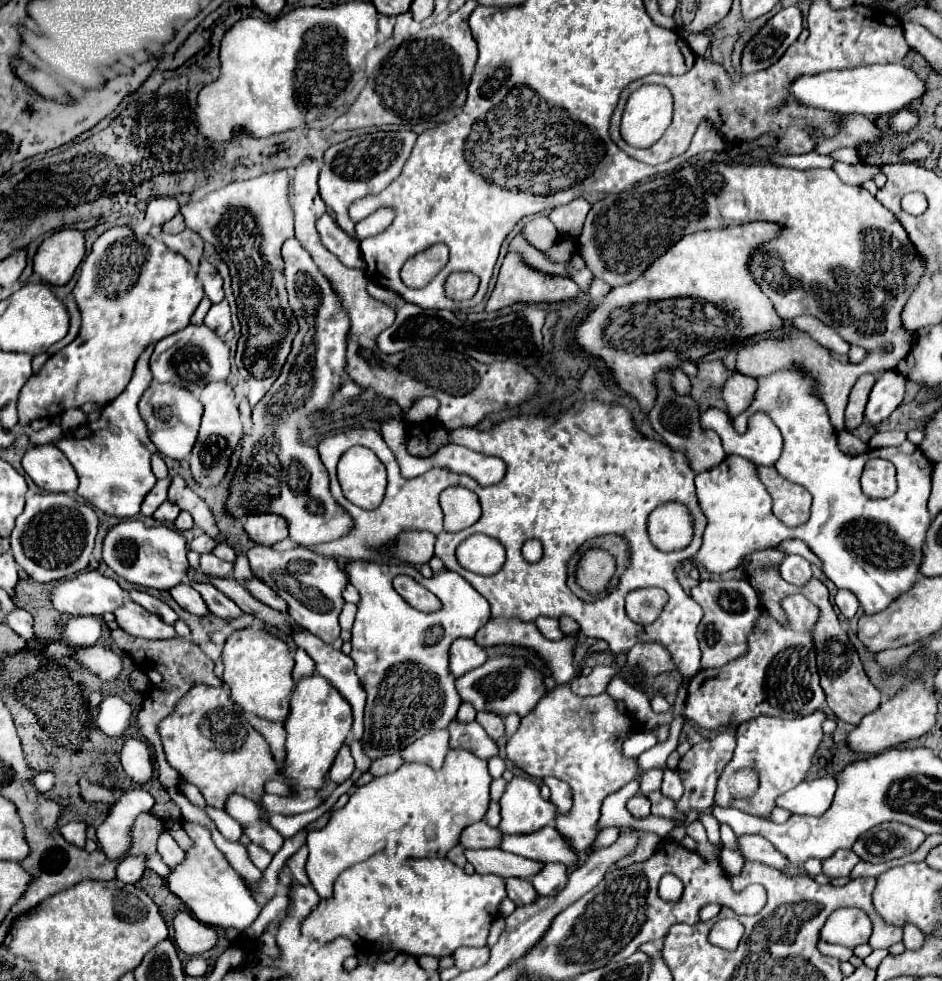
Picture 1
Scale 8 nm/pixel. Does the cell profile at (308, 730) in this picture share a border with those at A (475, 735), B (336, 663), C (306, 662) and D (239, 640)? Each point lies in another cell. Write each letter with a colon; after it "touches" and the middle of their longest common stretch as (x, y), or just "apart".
A: apart
B: touches (341, 695)
C: touches (305, 676)
D: touches (289, 702)

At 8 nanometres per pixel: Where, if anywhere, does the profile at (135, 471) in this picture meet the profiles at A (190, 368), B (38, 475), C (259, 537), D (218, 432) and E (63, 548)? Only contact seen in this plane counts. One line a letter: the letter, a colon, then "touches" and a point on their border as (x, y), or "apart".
A: touches (149, 364)
B: touches (69, 463)
C: apart
D: apart
E: touches (91, 506)

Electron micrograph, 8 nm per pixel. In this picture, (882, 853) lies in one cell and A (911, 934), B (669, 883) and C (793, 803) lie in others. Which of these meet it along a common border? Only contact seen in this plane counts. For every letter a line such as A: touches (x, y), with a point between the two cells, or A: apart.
A: apart
B: apart
C: apart

